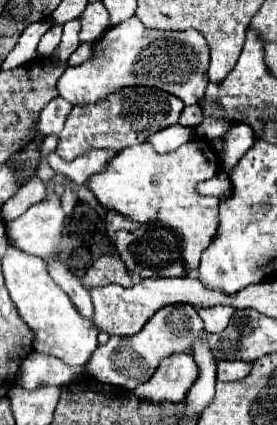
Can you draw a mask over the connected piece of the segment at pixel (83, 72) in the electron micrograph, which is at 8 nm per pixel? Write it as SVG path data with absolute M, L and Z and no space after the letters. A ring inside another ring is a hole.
M131 16L129 20L109 28L109 32L105 32L93 44L93 56L87 62L83 62L81 66L75 66L75 68L69 66L69 70L65 70L65 74L57 82L57 90L59 90L59 96L65 98L67 102L73 102L73 104L89 104L91 102L93 104L125 86L149 86L149 88L165 90L165 92L181 98L187 106L191 106L191 104L199 104L203 100L203 94L205 94L205 88L209 82L207 66L209 66L209 46L201 32L197 32L197 30L185 30L185 32L147 30L135 16Z

